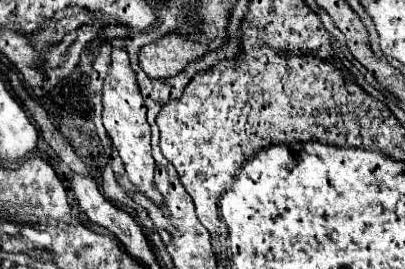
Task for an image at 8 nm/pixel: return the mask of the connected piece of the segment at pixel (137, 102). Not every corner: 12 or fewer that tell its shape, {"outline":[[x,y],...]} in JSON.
{"outline":[[125,50],[111,52],[103,126],[129,180],[153,202],[145,104]]}

